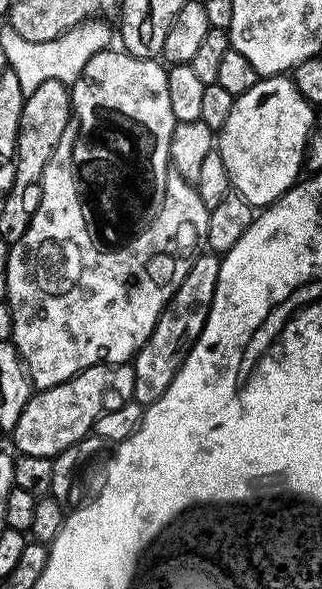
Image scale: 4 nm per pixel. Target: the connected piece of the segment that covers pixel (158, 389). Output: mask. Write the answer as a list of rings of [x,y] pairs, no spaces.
[[[209,251],[199,252],[195,257],[192,267],[188,267],[188,275],[176,287],[172,299],[160,311],[160,319],[156,319],[156,327],[152,335],[144,343],[144,347],[135,353],[132,358],[134,367],[134,396],[133,400],[139,401],[142,406],[156,403],[168,391],[176,371],[190,354],[190,349],[200,339],[204,331],[204,323],[208,319],[208,311],[212,307],[212,299],[216,295],[216,279],[220,279],[220,263],[222,257]]]

